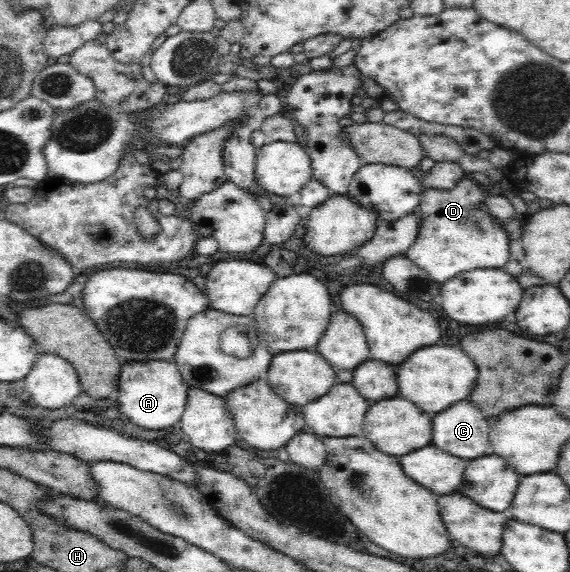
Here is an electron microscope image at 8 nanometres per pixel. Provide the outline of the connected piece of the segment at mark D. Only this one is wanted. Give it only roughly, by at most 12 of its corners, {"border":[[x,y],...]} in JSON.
{"border":[[463,171],[428,188],[404,256],[432,281],[503,269],[508,232]]}

